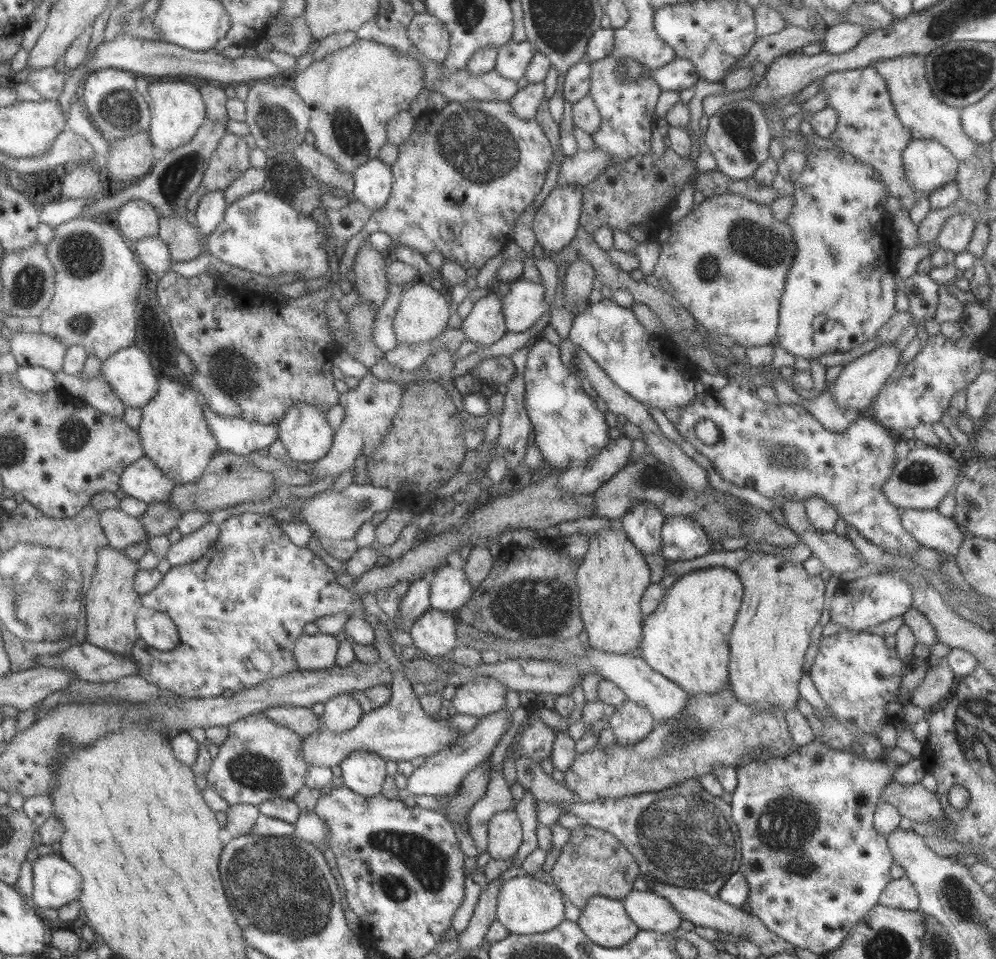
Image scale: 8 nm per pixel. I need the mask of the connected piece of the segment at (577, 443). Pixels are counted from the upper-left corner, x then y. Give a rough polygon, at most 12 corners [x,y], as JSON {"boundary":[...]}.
{"boundary":[[529,344],[525,407],[555,470],[588,462],[612,438],[560,359]]}

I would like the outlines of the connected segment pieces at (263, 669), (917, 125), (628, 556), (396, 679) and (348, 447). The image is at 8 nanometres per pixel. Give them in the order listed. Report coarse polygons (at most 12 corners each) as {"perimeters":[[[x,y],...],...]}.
{"perimeters":[[[231,515],[143,607],[138,675],[188,698],[298,671],[324,616],[364,616],[272,515]],[[924,55],[874,61],[913,139],[940,142],[958,162],[980,144],[961,110],[934,96]],[[619,526],[590,535],[577,570],[588,645],[632,654],[652,583]],[[381,621],[376,649],[390,700],[348,732],[302,739],[306,764],[338,766],[353,752],[411,761],[464,733],[421,707]],[[369,372],[339,397],[345,417],[314,483],[337,478],[383,443],[400,410],[400,382]]]}

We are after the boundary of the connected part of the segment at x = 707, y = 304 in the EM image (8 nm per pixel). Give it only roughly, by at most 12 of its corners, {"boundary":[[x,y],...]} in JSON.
{"boundary":[[726,193],[653,271],[709,332],[777,338],[790,226]]}

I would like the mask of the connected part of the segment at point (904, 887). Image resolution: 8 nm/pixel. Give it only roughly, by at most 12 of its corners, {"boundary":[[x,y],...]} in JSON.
{"boundary":[[907,877],[893,879],[878,904],[916,911],[918,891]]}

